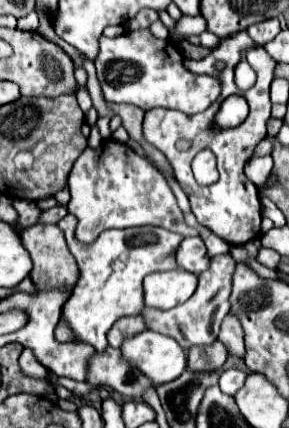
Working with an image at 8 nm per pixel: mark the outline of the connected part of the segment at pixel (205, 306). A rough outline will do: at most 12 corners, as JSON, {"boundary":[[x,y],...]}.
{"boundary":[[212,257],[186,303],[142,307],[184,351],[210,345],[230,311],[236,261]]}

